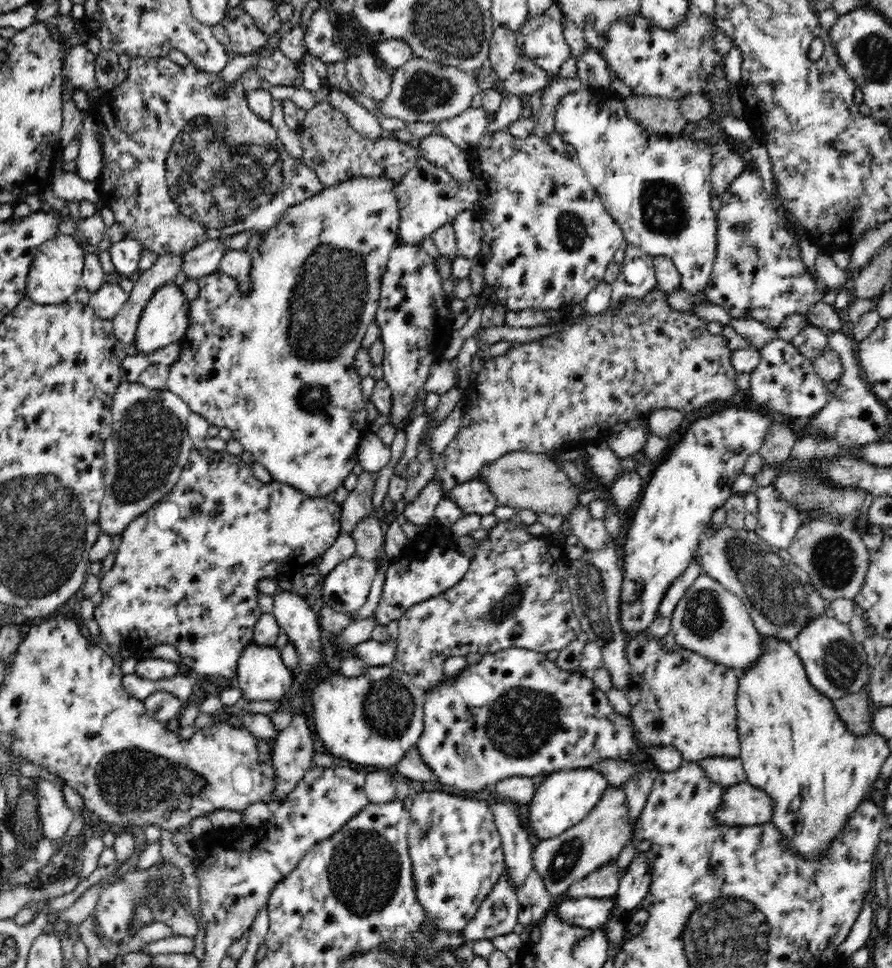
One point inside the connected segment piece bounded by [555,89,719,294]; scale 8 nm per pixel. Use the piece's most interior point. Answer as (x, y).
(658, 189)

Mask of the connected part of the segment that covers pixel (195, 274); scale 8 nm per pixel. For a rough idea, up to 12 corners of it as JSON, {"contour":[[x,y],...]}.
{"contour":[[226,238],[206,240],[182,259],[196,280],[219,270]]}

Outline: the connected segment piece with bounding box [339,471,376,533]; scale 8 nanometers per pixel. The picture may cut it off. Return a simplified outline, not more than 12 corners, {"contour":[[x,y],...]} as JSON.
{"contour":[[374,472],[357,476],[341,504],[339,525],[351,532],[372,513]]}

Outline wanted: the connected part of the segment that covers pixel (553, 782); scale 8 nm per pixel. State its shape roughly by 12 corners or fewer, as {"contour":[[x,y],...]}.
{"contour":[[594,767],[545,776],[527,804],[538,840],[576,826],[609,782]]}

